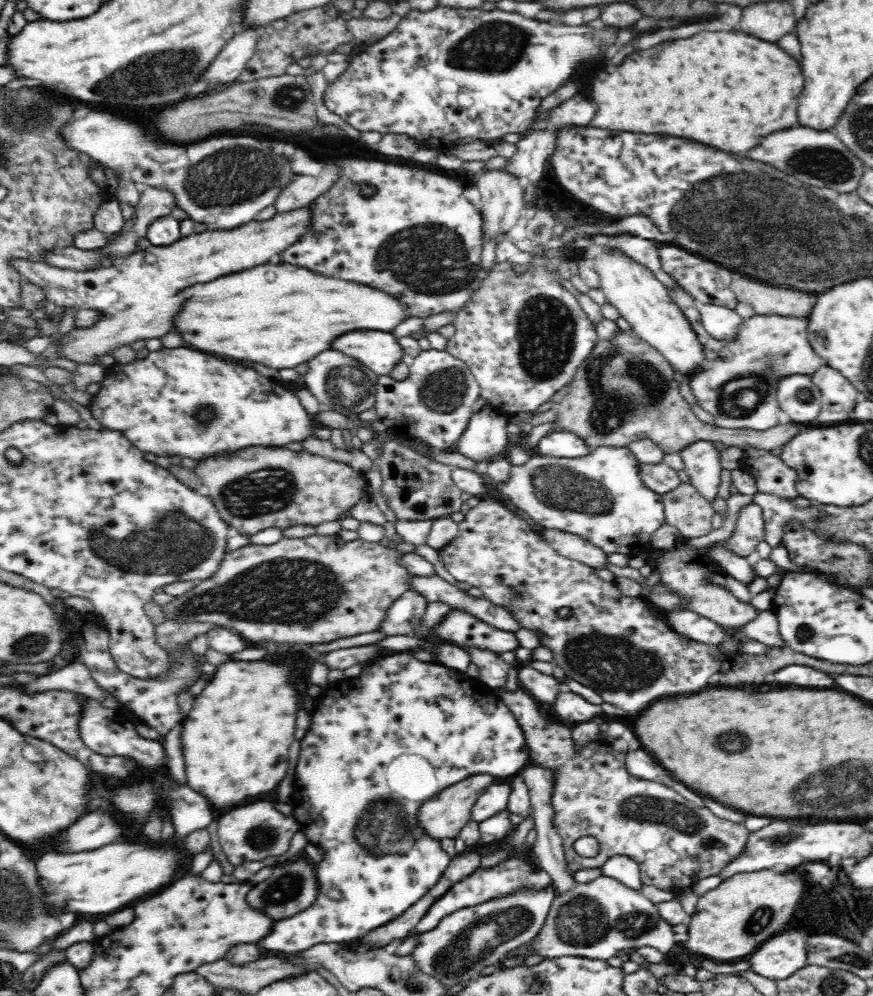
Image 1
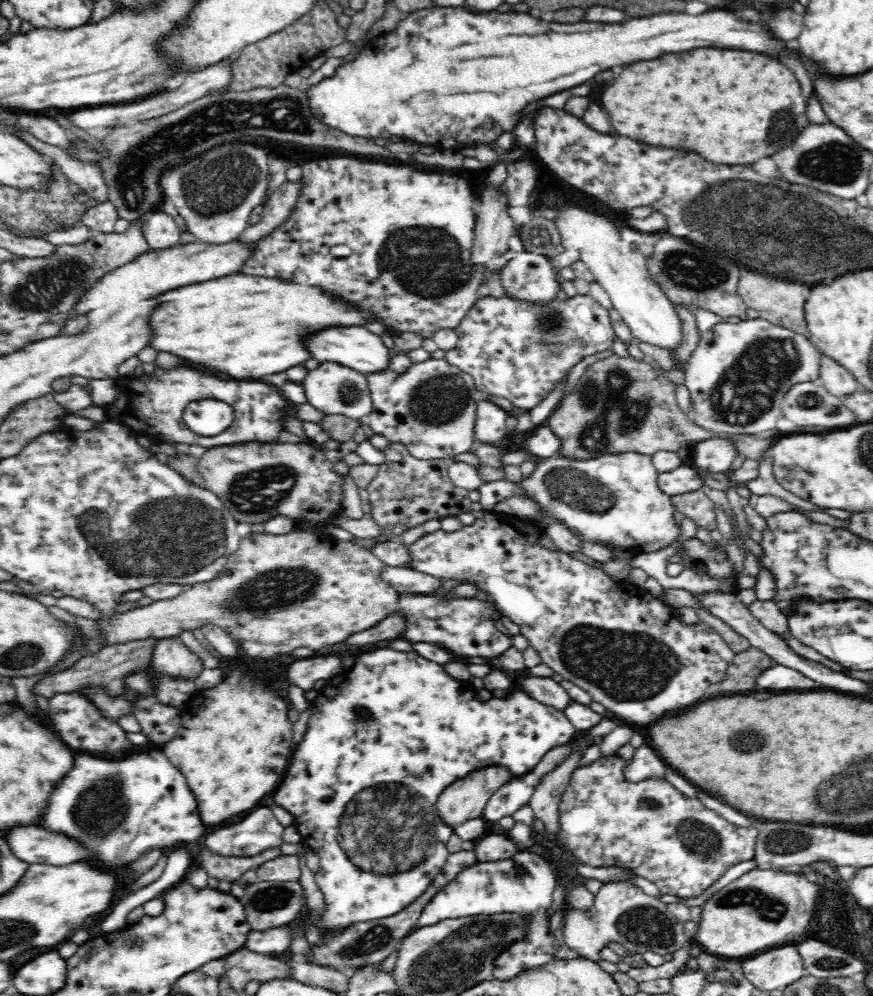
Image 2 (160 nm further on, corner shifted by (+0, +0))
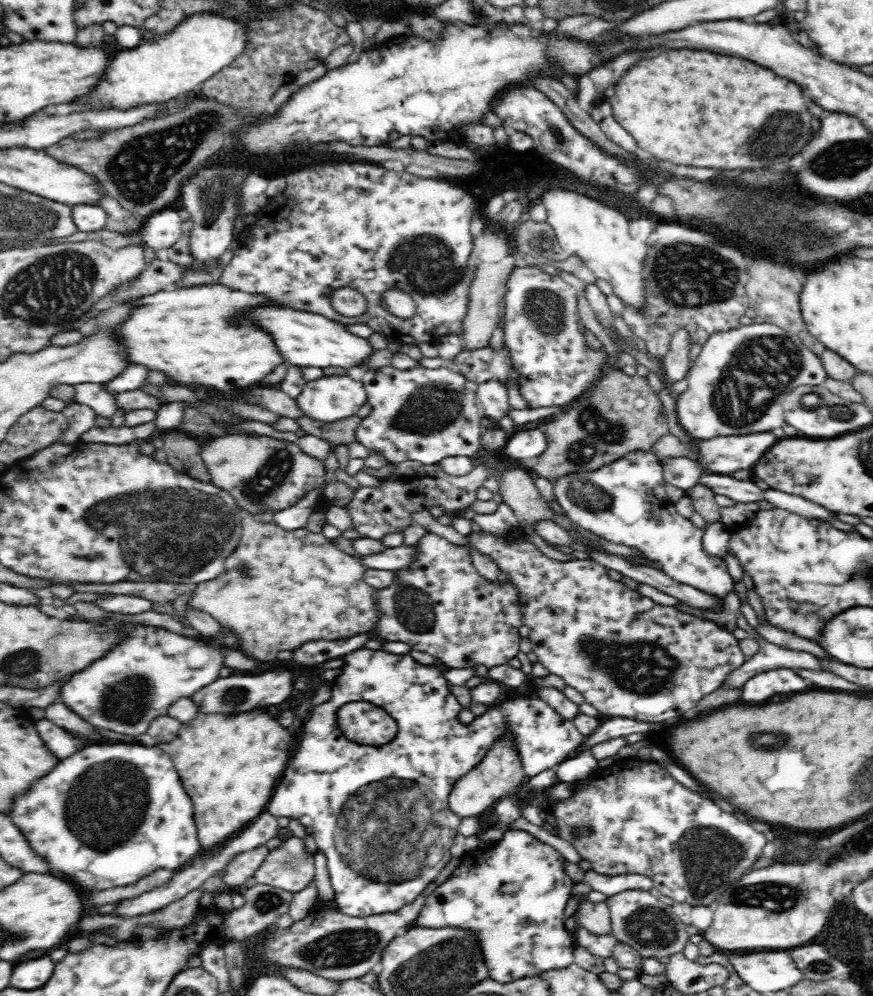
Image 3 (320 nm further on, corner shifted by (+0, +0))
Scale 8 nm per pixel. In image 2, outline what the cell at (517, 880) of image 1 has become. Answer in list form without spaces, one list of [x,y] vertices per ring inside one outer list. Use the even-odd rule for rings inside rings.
[[[526,805],[513,814],[515,825],[509,830],[508,839],[516,845],[516,854],[512,858],[496,862],[472,860],[468,868],[458,872],[458,876],[438,892],[430,904],[424,908],[417,926],[431,926],[442,920],[462,918],[462,916],[494,916],[494,914],[518,914],[527,920],[528,927],[524,936],[516,938],[510,946],[498,954],[494,962],[494,978],[510,980],[522,970],[544,967],[554,962],[558,949],[556,937],[549,928],[552,915],[552,900],[557,888],[556,870],[542,855],[532,853],[529,848],[535,844],[532,826],[534,814]]]

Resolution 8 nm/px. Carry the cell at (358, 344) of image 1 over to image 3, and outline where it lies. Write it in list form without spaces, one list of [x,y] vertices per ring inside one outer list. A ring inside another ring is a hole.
[[[270,306],[270,308],[248,310],[244,312],[244,316],[272,336],[284,362],[292,366],[316,366],[322,369],[328,366],[350,368],[350,366],[360,366],[372,354],[373,349],[368,339],[350,334],[338,321],[316,316],[311,312]]]

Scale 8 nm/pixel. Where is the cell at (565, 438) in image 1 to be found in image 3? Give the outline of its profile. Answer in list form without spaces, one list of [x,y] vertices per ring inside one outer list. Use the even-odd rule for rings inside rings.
[[[518,429],[509,433],[503,452],[512,459],[526,464],[535,460],[547,448],[547,439],[540,429]]]

